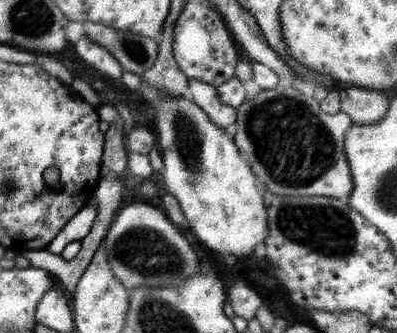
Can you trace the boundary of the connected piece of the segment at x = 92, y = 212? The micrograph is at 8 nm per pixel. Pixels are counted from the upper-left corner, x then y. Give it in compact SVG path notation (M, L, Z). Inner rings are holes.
M88 201L87 205L71 217L45 249L49 253L59 255L69 243L83 240L90 232L95 217L97 217L97 206L93 206L91 201Z

